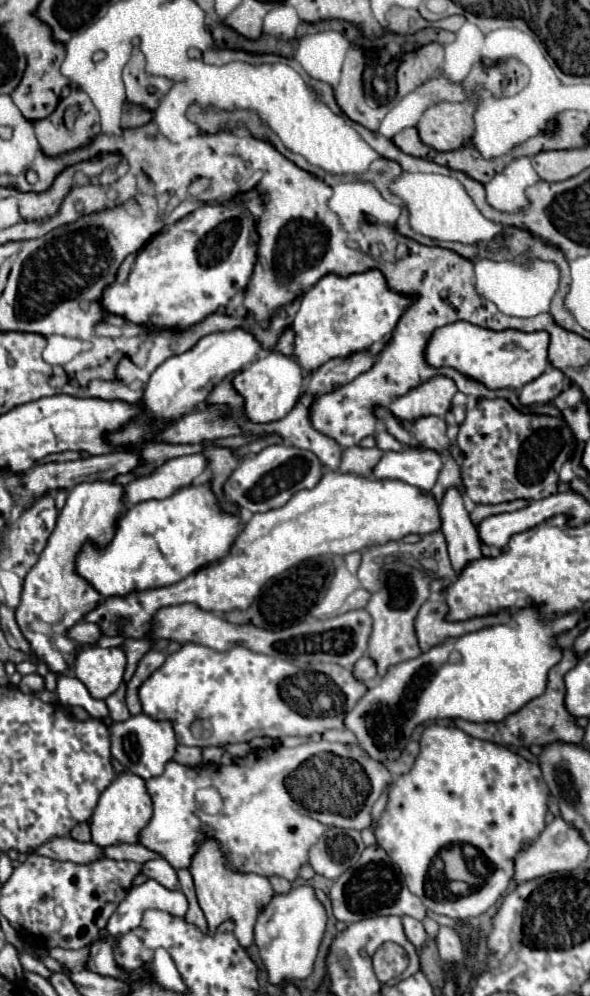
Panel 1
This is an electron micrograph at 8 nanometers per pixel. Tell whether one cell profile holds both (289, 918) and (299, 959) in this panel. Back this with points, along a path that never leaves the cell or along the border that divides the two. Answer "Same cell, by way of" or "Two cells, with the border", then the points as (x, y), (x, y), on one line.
Same cell, by way of (293, 961)

